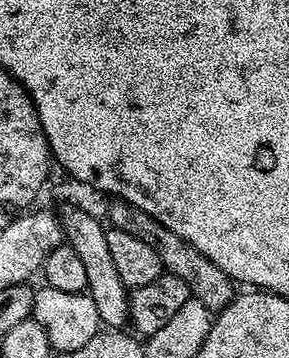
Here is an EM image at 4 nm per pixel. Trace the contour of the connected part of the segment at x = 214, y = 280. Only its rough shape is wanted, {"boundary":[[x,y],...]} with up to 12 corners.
{"boundary":[[125,200],[110,227],[153,246],[164,269],[206,308],[235,299],[236,285],[201,250]]}

